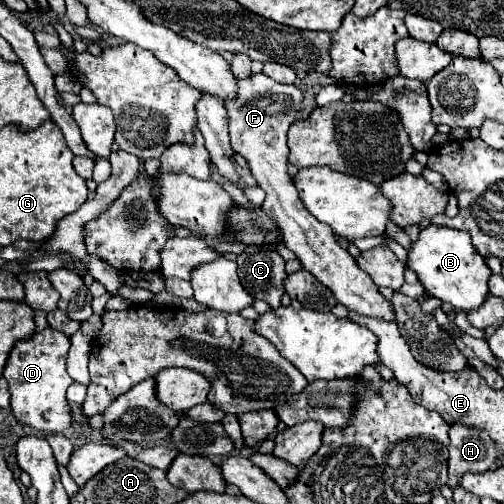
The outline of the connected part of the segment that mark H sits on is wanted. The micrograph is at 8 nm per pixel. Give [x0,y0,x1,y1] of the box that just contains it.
[448,426,498,488]

